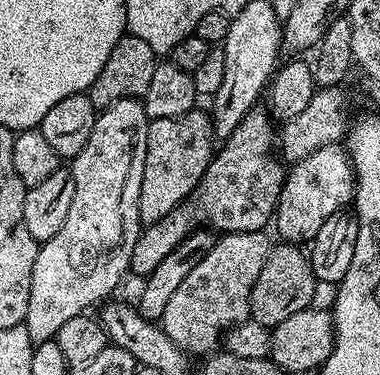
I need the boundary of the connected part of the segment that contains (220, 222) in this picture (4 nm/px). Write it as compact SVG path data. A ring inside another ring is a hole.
M262 108L250 110L244 120L236 124L234 131L225 138L211 158L204 176L190 197L175 210L168 212L164 220L145 227L139 233L136 248L132 248L131 275L149 276L156 264L160 264L160 260L164 260L164 256L168 256L168 252L172 252L172 248L176 248L180 240L187 238L193 230L209 228L222 234L235 234L265 231L266 225L271 225L278 208L282 181L287 176L283 163L275 154L276 126L274 130L273 125L275 123L271 115Z

